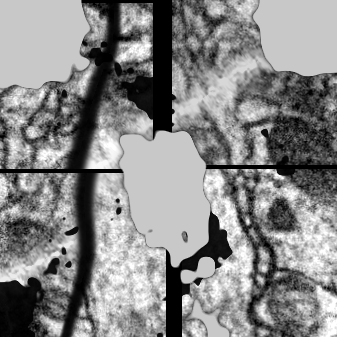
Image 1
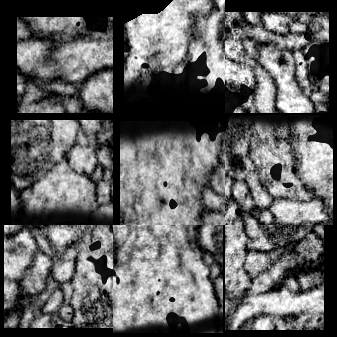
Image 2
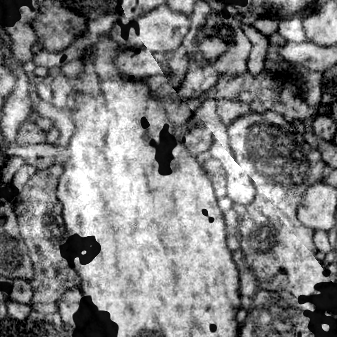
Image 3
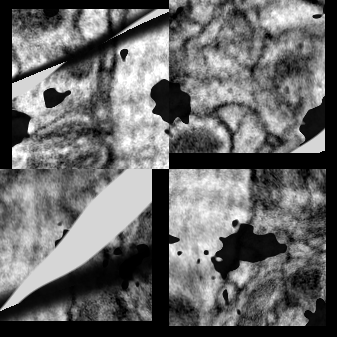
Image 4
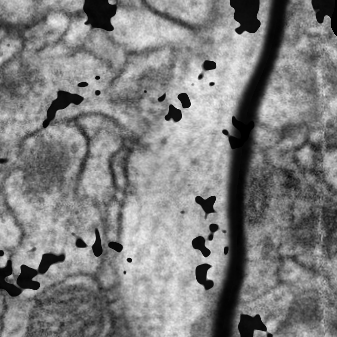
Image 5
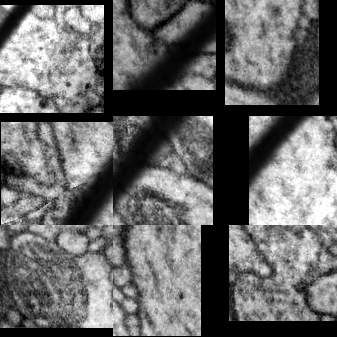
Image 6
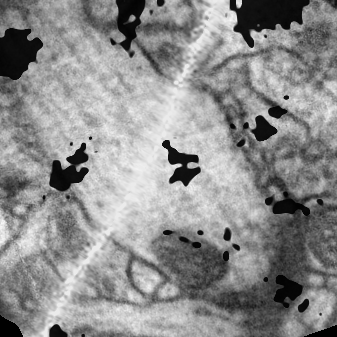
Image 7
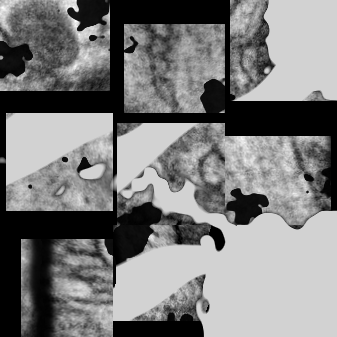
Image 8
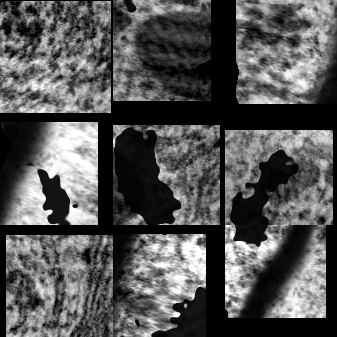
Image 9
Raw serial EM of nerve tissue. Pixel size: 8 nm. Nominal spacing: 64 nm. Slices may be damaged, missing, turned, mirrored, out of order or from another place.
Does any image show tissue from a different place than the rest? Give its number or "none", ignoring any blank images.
9

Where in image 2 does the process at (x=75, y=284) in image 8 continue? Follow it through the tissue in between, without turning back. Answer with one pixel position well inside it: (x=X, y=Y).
(x=85, y=158)

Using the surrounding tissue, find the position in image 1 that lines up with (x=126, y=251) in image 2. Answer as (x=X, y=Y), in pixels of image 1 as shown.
(x=156, y=323)

